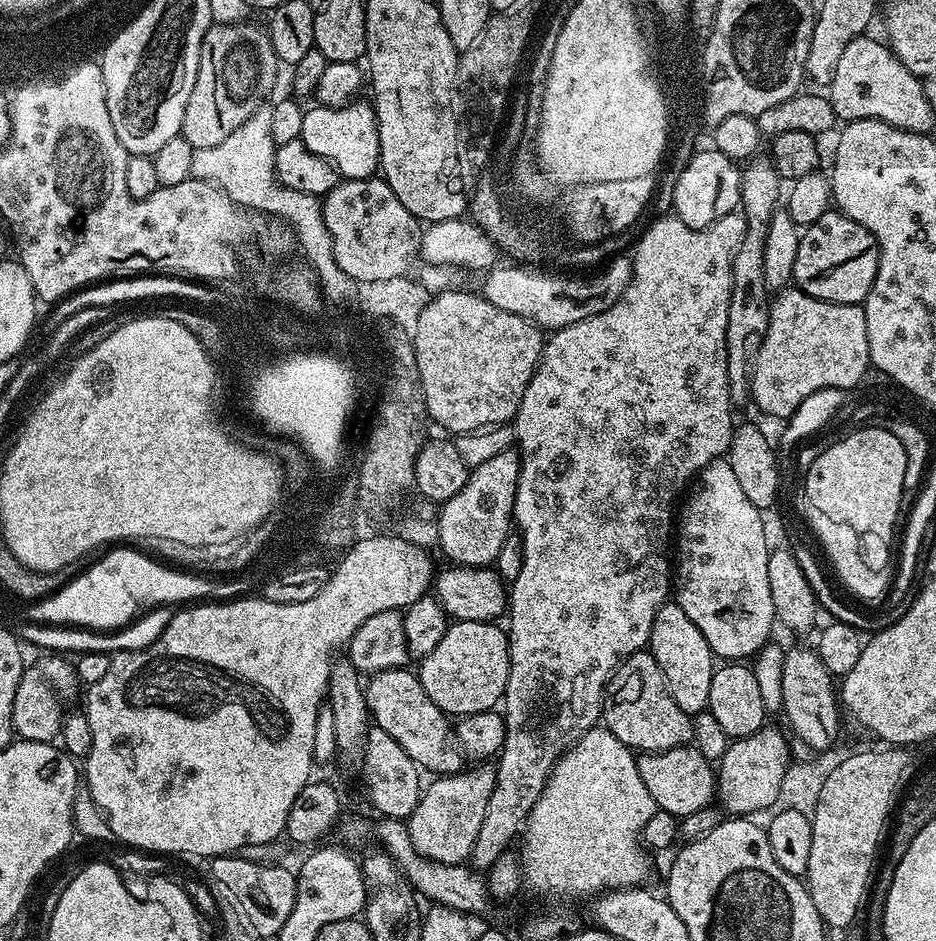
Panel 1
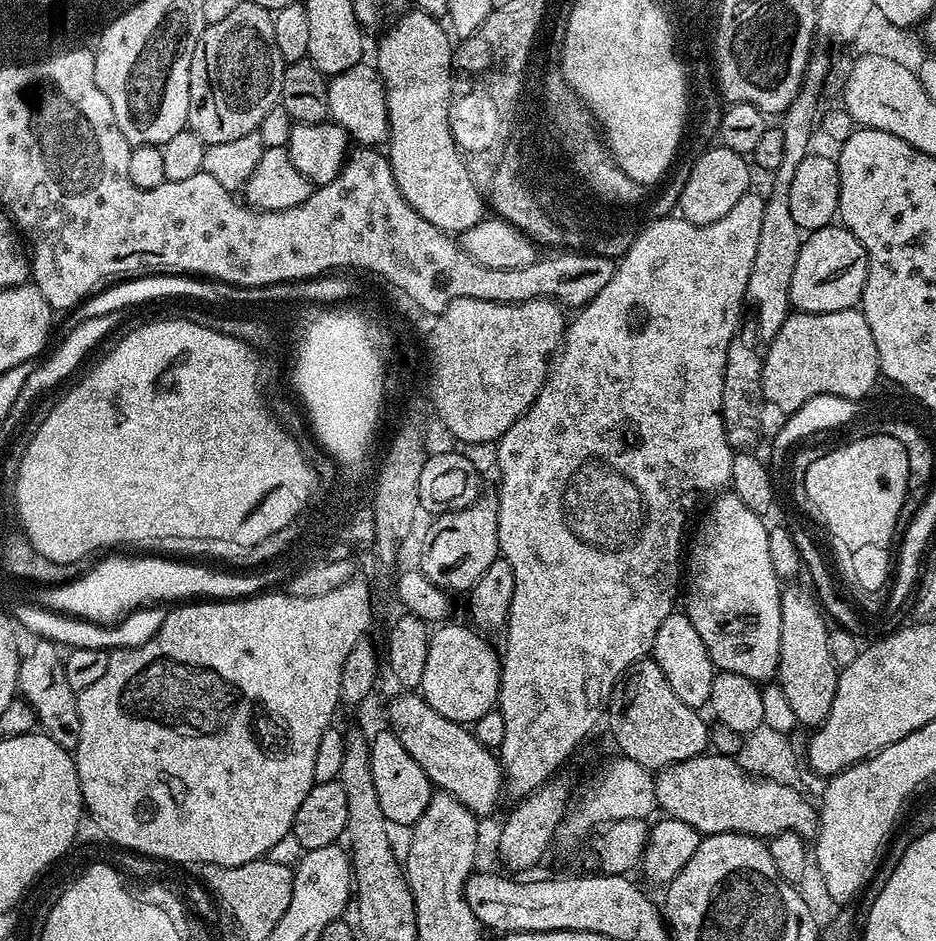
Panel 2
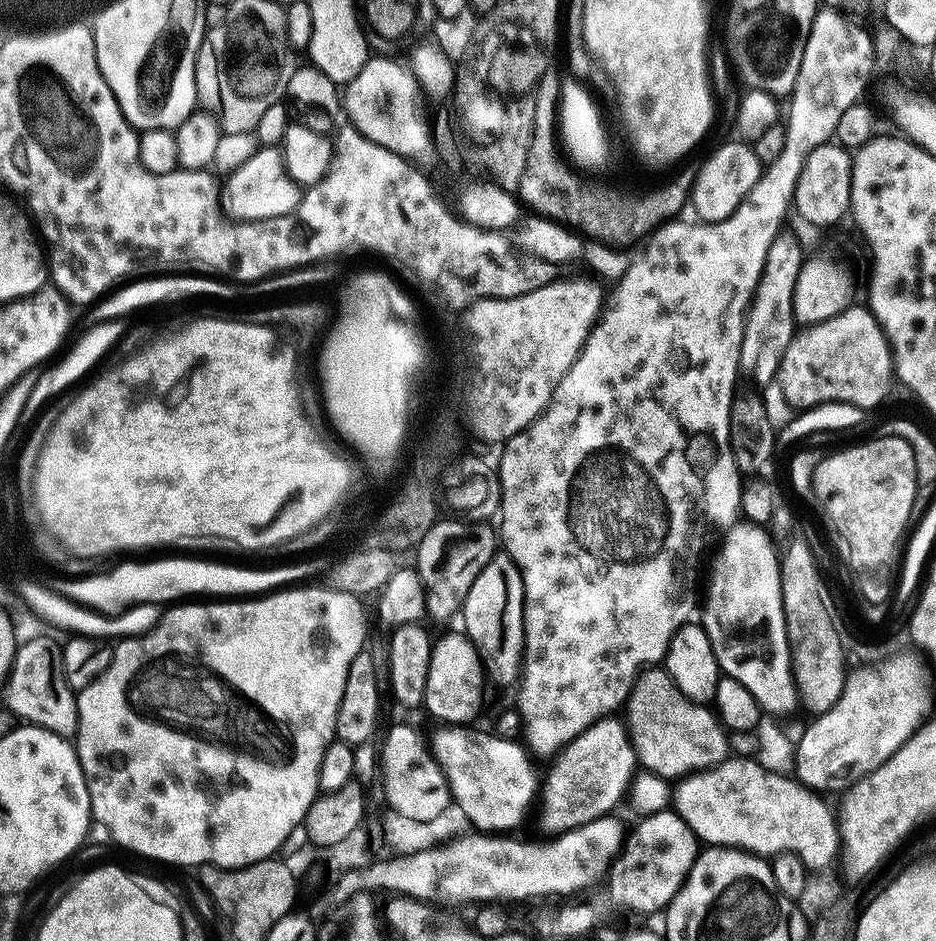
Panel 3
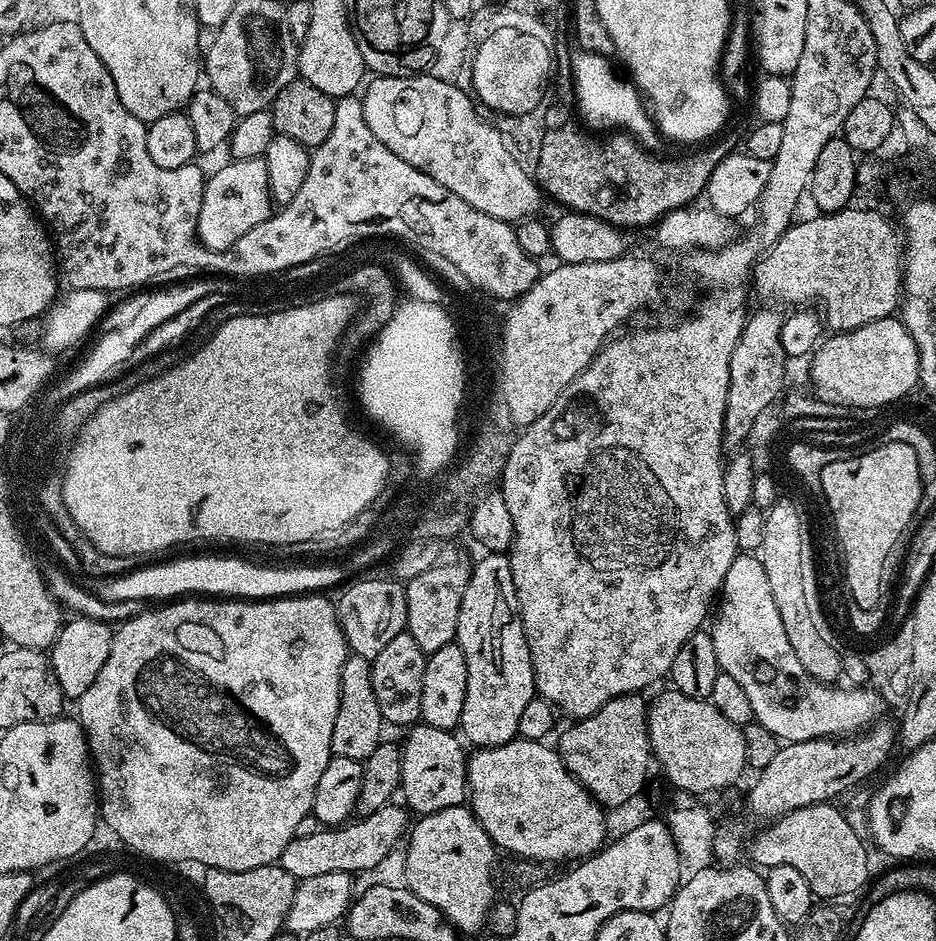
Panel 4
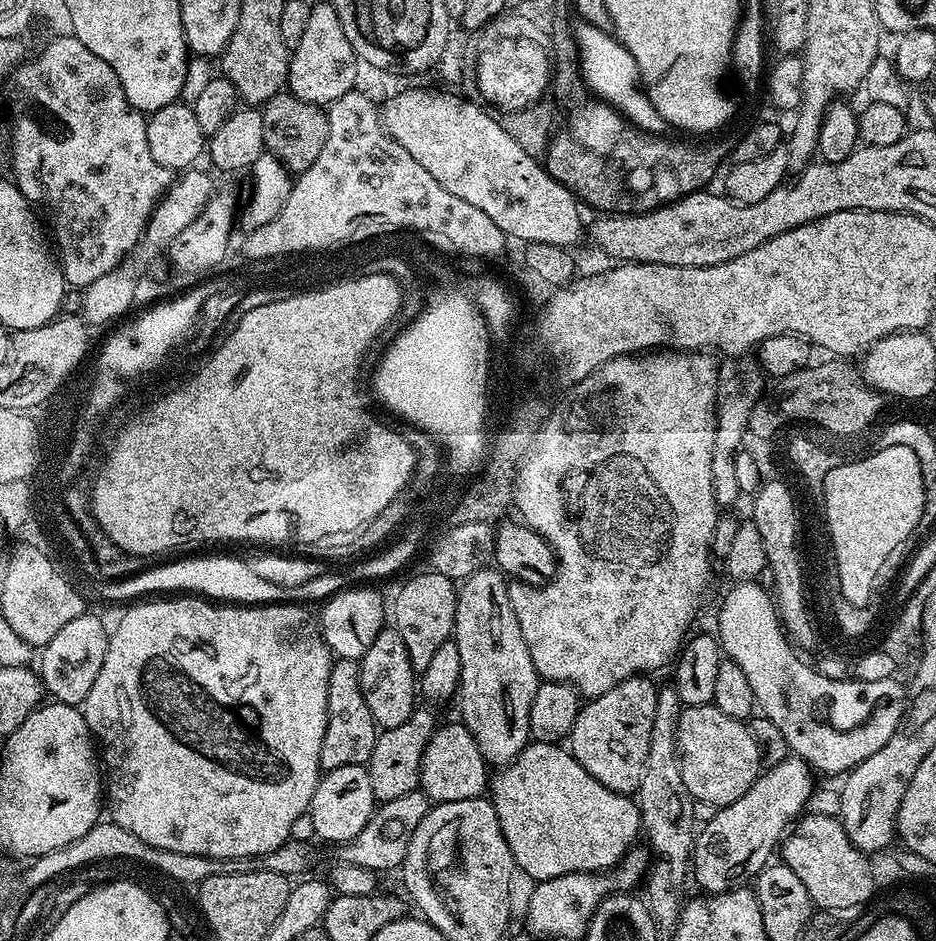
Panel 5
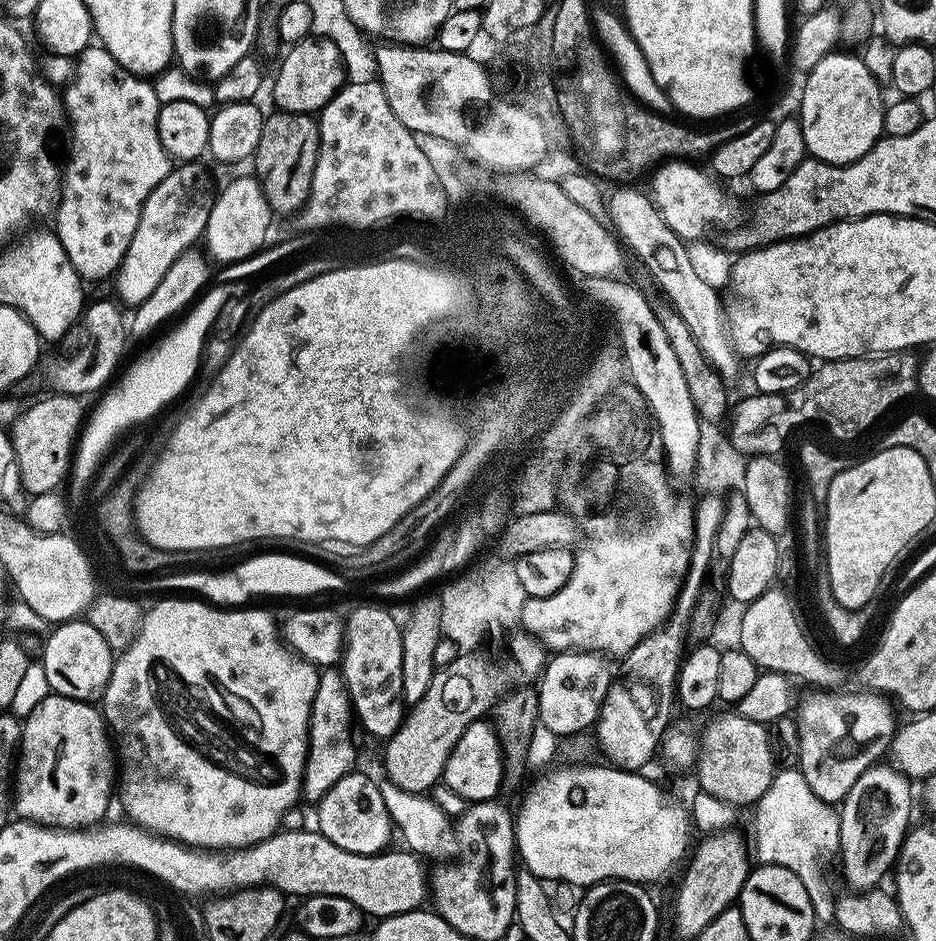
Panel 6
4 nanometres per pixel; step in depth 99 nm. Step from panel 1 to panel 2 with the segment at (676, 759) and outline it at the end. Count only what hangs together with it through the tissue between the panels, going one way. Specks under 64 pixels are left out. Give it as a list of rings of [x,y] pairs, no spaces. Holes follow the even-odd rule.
[[[705,754],[686,758],[686,762],[671,764],[655,773],[656,803],[665,817],[686,822],[694,826],[701,834],[713,836],[723,832],[741,832],[747,836],[771,838],[783,832],[794,832],[797,836],[811,837],[818,827],[818,812],[812,804],[799,792],[799,787],[780,784],[767,780],[761,775],[743,769],[736,758]]]

